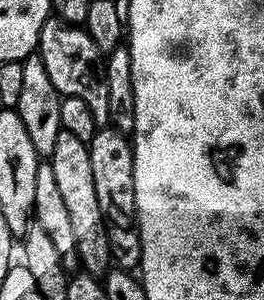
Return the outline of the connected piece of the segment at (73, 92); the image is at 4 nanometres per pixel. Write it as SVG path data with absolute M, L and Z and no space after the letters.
M49 17L41 25L41 37L37 54L49 73L49 81L58 89L60 96L81 97L93 113L93 121L103 125L109 119L109 85L104 56L89 33L79 25L66 23L58 17Z

